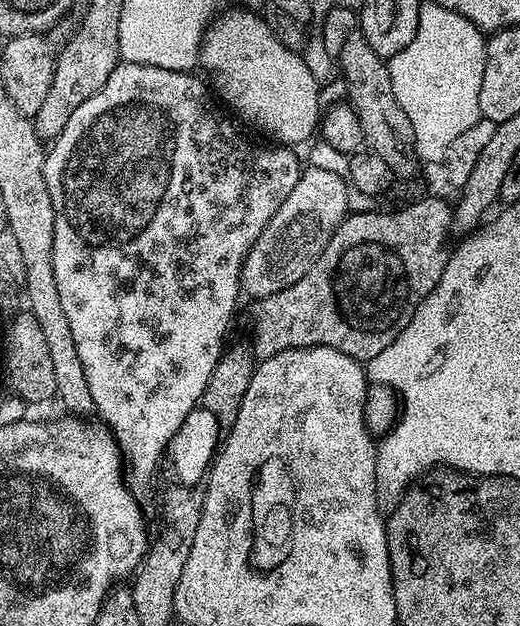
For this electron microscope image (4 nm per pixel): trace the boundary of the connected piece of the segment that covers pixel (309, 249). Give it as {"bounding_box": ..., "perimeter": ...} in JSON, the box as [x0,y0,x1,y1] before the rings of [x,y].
{"bounding_box":[239,165,349,299],"perimeter":[[[315,165],[312,169],[304,168],[297,179],[297,187],[289,191],[285,203],[257,235],[253,247],[245,255],[239,272],[239,284],[242,292],[254,299],[262,299],[297,283],[301,275],[313,267],[313,263],[325,251],[329,239],[337,231],[344,217],[348,216],[347,191],[349,185],[331,169],[322,169]]]}

